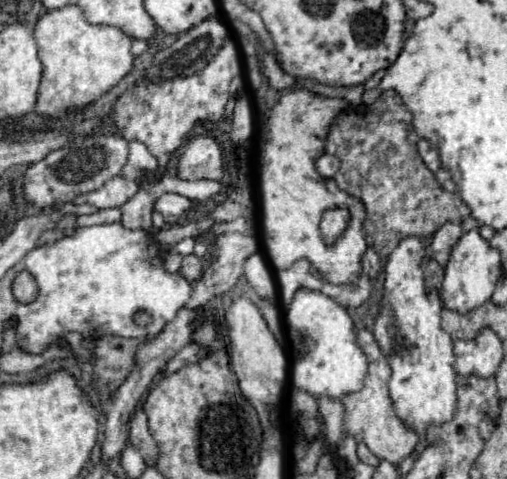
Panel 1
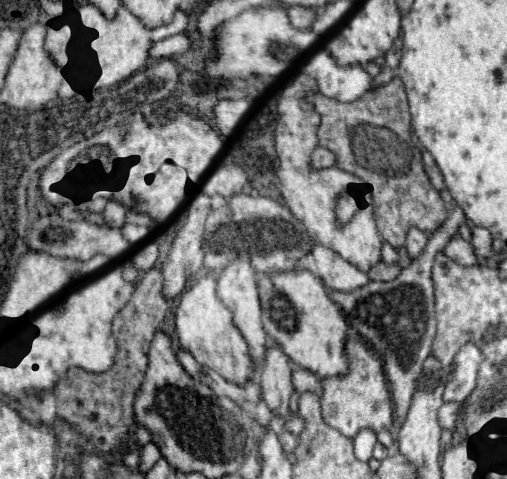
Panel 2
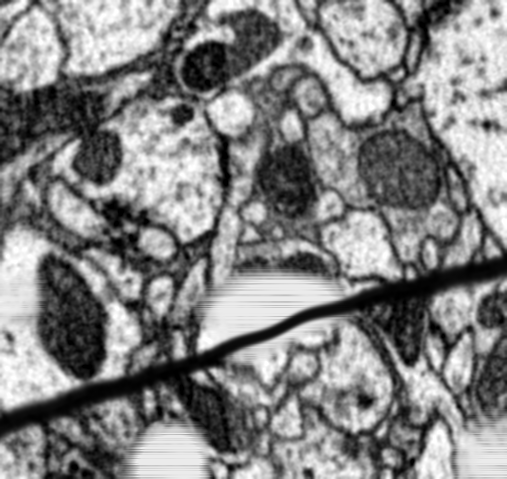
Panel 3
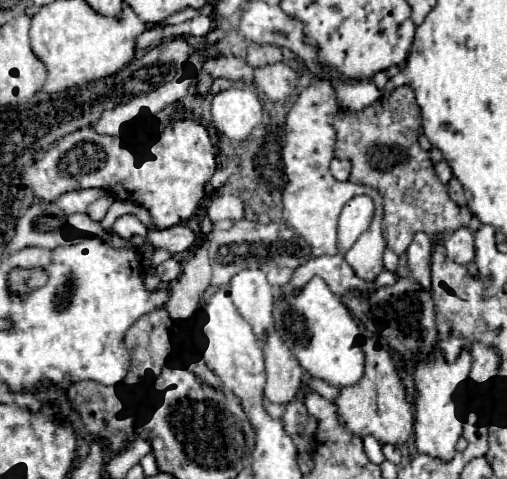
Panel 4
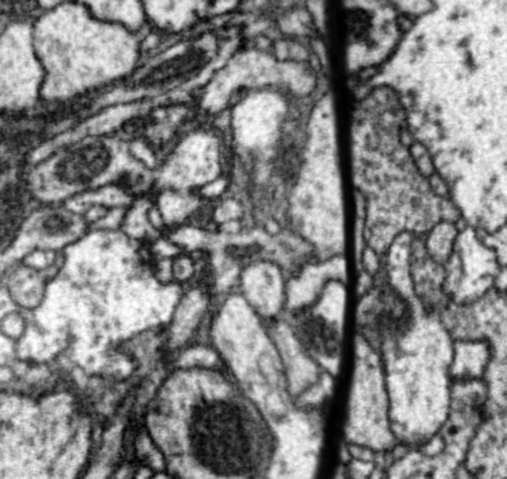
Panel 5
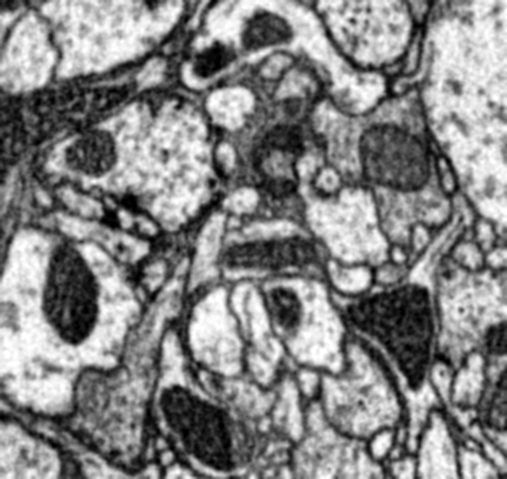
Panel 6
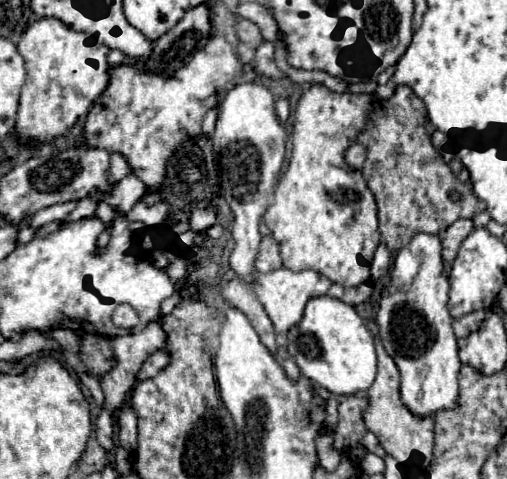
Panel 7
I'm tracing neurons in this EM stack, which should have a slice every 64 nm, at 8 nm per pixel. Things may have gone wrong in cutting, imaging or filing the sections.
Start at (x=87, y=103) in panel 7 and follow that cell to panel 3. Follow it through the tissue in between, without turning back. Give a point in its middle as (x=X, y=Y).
(x=106, y=23)

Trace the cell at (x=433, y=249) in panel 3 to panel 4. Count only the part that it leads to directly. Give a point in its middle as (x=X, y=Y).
(x=419, y=254)

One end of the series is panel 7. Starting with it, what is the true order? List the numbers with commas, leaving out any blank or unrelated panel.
7, 1, 5, 4, 2, 6, 3

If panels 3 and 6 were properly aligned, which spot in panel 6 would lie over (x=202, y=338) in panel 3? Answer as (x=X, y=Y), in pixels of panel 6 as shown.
(x=191, y=321)

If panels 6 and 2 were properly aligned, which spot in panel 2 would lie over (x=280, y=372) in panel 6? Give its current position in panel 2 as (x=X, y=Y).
(x=273, y=369)

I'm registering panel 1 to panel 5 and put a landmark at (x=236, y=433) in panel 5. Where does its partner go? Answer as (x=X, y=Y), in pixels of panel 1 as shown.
(x=235, y=429)

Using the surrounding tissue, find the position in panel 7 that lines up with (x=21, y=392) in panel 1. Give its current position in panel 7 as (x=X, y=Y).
(x=13, y=390)

